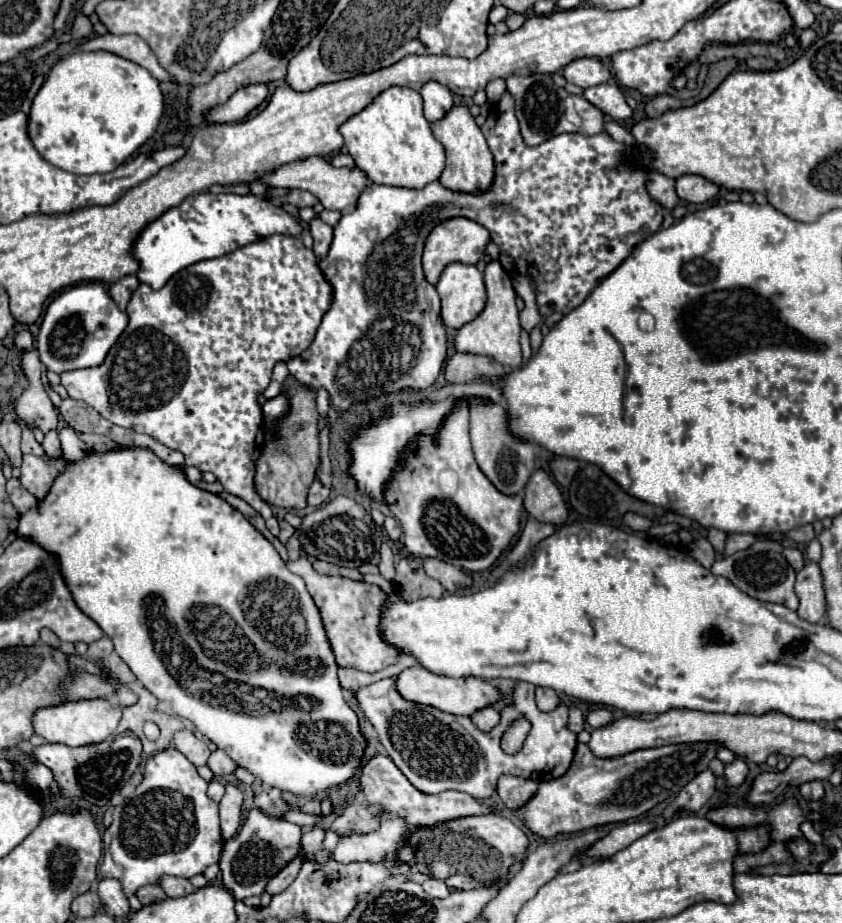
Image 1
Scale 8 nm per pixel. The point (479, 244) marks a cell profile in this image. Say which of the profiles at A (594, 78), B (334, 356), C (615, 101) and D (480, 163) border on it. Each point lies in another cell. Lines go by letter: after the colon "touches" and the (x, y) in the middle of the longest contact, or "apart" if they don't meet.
A: apart
B: touches (437, 225)
C: apart
D: apart

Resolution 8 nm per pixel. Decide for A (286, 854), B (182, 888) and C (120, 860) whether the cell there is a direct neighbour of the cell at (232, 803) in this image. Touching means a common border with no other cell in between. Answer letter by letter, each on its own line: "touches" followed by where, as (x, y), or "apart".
A: touches (237, 832)
B: apart
C: touches (219, 823)

